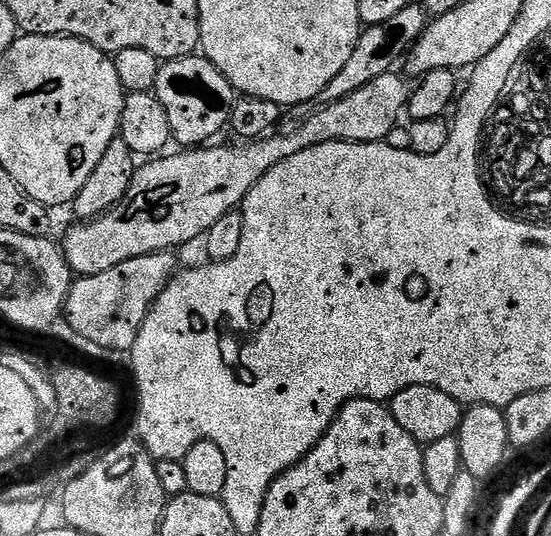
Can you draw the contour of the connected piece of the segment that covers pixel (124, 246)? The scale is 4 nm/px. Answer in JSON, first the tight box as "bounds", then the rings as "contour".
{"bounds":[62,71,410,277],"contour":[[[393,71],[378,75],[374,83],[366,83],[366,87],[346,95],[346,99],[320,105],[317,113],[310,114],[289,133],[276,131],[254,141],[236,143],[240,145],[212,143],[207,147],[188,147],[176,151],[180,153],[169,152],[145,160],[137,168],[130,191],[113,209],[93,221],[76,223],[65,235],[62,248],[68,266],[73,274],[82,277],[102,275],[102,271],[110,271],[110,267],[118,267],[126,263],[126,259],[176,251],[179,245],[199,242],[222,215],[239,210],[250,187],[254,187],[270,167],[278,167],[282,159],[331,141],[384,141],[393,127],[401,124],[400,113],[402,117],[408,107],[410,85],[398,74]]]}

